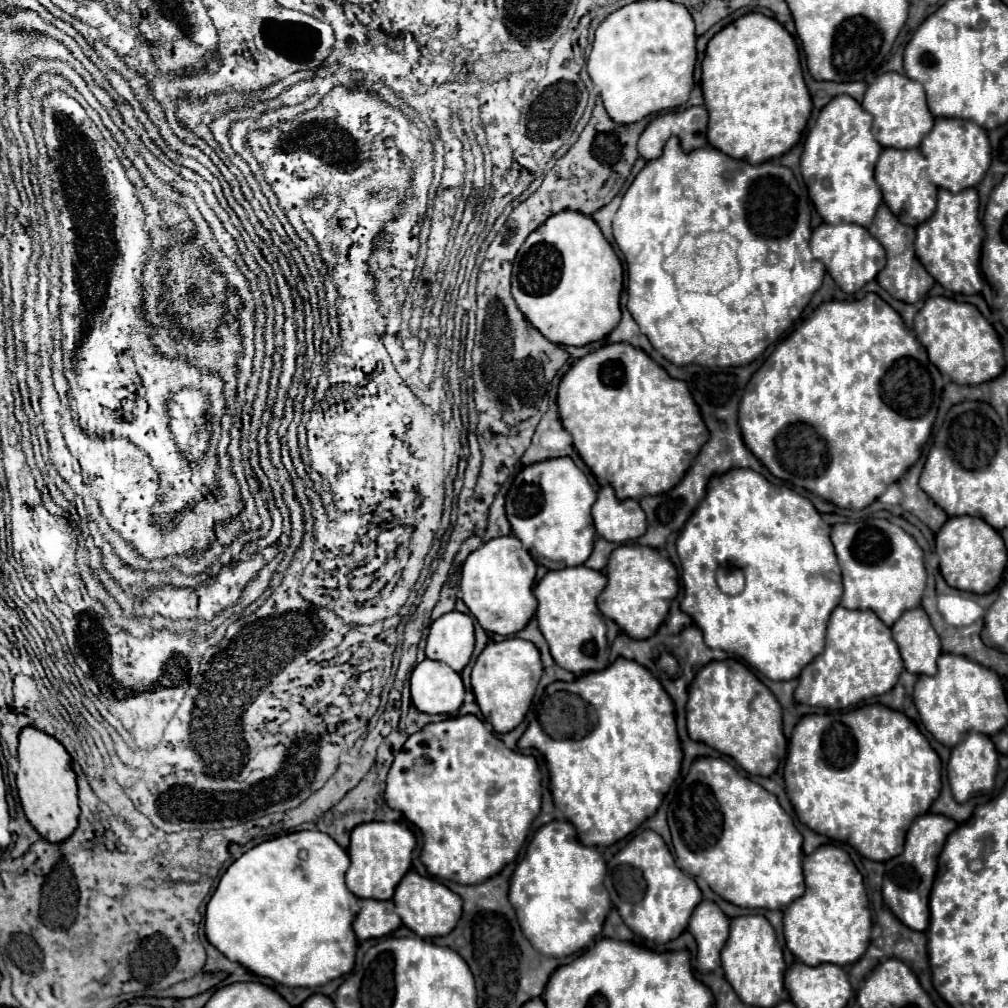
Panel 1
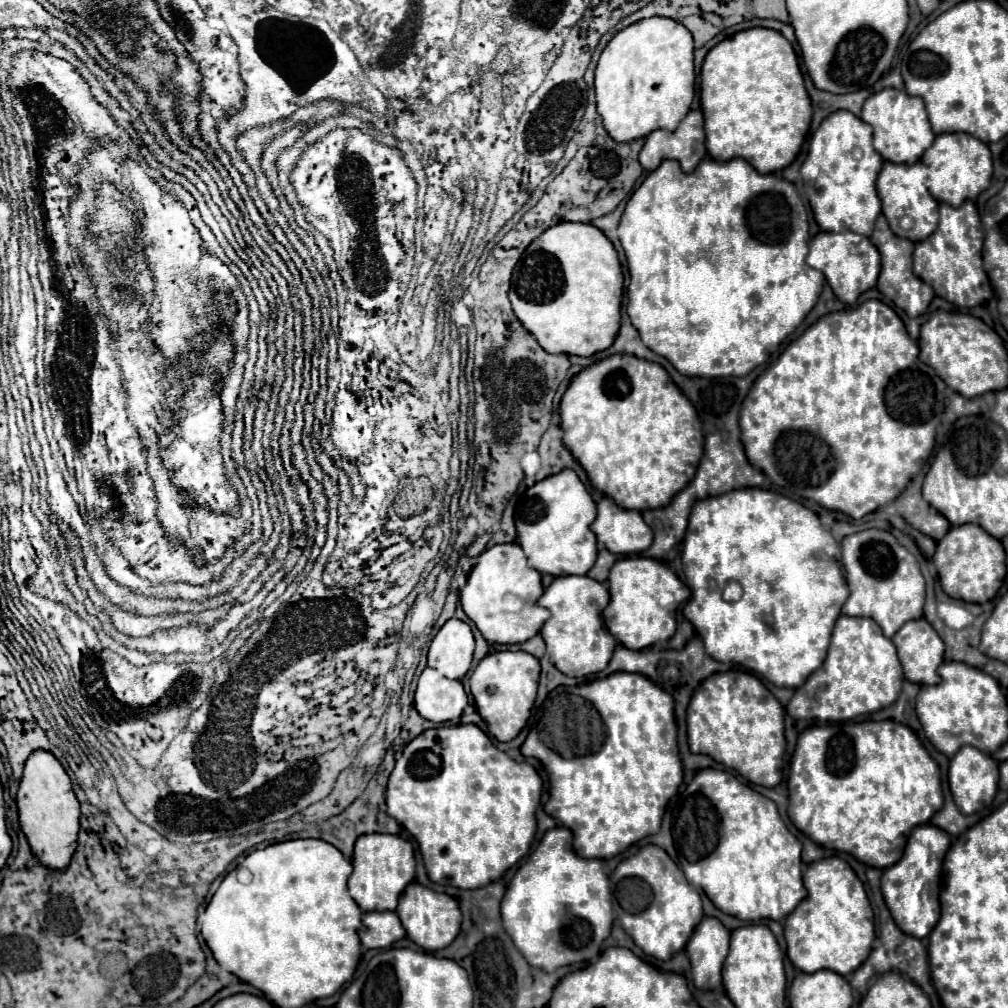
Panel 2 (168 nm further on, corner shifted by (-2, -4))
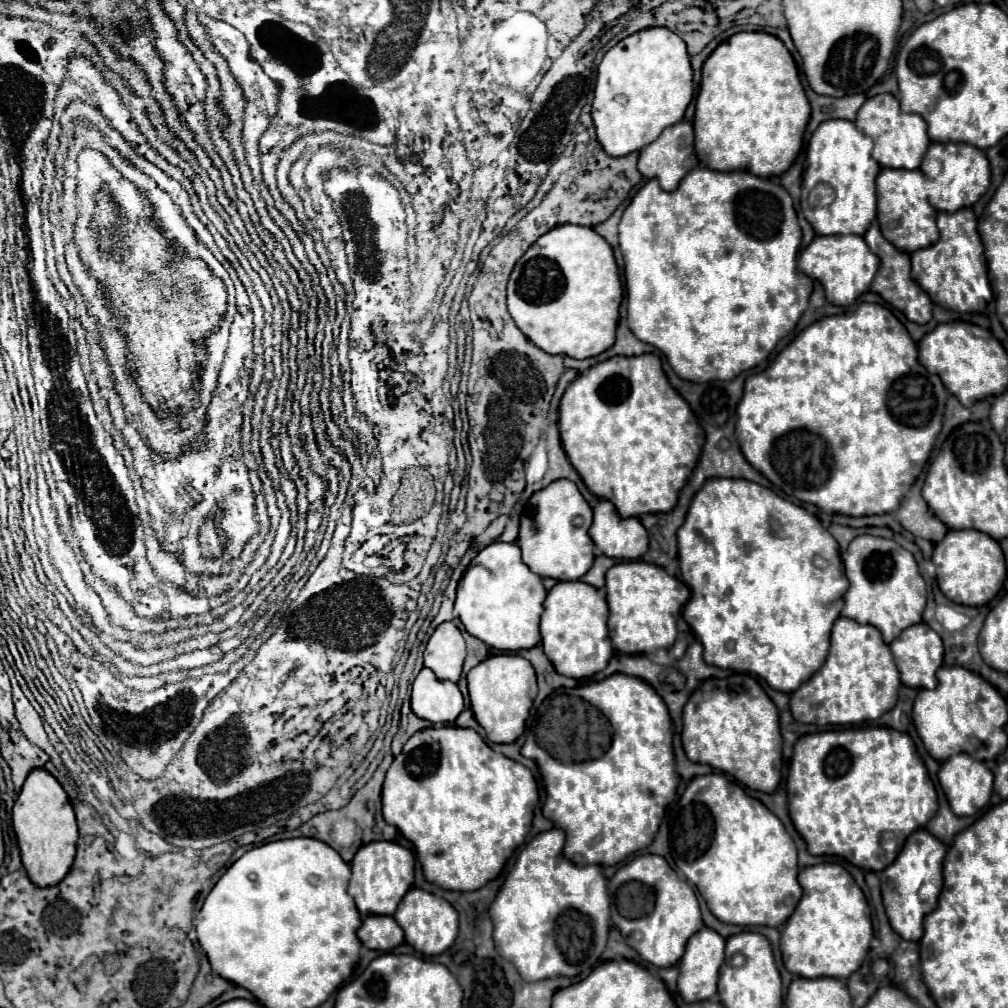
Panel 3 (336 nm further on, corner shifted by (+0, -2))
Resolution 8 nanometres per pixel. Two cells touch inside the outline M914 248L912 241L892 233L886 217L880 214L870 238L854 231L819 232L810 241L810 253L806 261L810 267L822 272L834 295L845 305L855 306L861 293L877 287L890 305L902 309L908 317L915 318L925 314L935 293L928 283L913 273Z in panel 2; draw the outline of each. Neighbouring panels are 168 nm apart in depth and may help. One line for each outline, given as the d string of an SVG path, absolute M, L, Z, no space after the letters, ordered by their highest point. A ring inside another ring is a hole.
M883 214L876 218L874 230L869 239L876 246L876 249L879 249L881 255L881 270L876 286L878 292L882 293L881 295L890 305L905 311L908 317L915 318L925 314L930 302L935 298L935 293L928 283L924 283L913 273L915 244L892 233Z
M854 231L819 232L810 241L810 253L806 256L806 261L810 267L822 272L834 295L847 306L855 306L861 293L877 286L881 270L879 249L868 237Z

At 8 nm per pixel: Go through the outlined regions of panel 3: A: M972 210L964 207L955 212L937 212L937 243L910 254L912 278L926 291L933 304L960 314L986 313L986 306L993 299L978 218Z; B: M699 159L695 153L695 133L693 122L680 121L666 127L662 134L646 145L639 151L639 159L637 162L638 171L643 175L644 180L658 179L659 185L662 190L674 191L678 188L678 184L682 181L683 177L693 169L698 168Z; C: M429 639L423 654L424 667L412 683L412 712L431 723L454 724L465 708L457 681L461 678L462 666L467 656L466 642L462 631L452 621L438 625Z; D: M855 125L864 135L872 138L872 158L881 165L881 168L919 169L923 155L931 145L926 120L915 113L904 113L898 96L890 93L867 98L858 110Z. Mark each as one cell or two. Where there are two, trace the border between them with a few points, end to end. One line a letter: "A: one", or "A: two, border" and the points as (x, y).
A: one
B: one
C: two, border (424, 666), (427, 666), (439, 678), (456, 683)
D: one

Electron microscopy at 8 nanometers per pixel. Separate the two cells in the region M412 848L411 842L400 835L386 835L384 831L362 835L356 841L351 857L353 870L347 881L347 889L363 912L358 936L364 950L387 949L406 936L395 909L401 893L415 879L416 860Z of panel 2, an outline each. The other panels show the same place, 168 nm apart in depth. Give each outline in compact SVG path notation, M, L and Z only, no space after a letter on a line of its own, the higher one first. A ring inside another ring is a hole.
M384 831L358 838L351 857L353 870L347 881L347 889L362 912L395 911L401 893L415 879L416 860L412 848L411 842L400 835L386 835Z
M395 911L363 912L358 932L364 950L387 949L406 936L406 930Z

